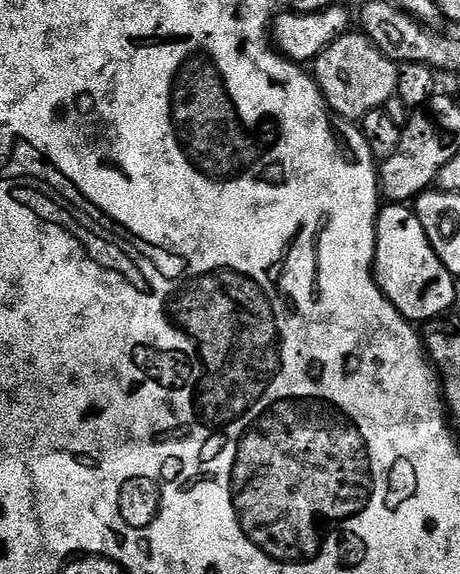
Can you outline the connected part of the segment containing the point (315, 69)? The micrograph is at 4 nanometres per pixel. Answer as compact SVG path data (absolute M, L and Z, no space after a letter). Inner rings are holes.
M347 33L332 41L328 49L318 54L318 58L312 64L312 74L326 99L327 108L335 116L343 115L346 119L360 121L368 113L385 108L386 102L395 98L398 89L398 68L399 64L393 63L388 56L380 53L380 49L376 49L376 45L368 36L361 33Z

